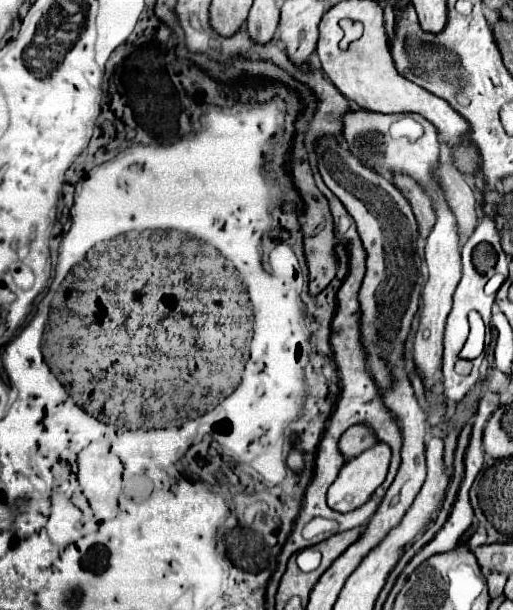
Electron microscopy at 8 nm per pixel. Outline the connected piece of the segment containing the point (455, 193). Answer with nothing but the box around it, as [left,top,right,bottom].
[437,160,477,244]

